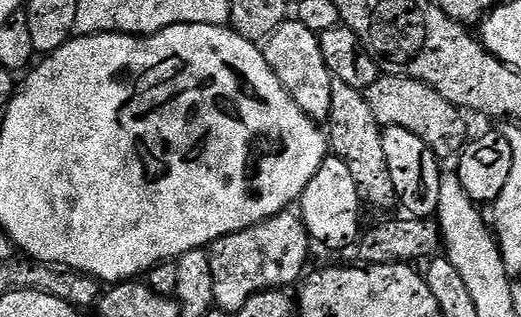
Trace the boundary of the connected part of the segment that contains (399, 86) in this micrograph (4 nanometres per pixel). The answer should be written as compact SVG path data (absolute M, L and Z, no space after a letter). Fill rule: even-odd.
M383 73L364 91L368 100L368 108L372 108L372 116L381 126L395 126L396 128L408 128L412 136L420 136L424 144L440 160L457 159L468 145L466 138L466 118L459 107L453 106L440 92L436 92L428 84L411 78L401 78L399 74Z

